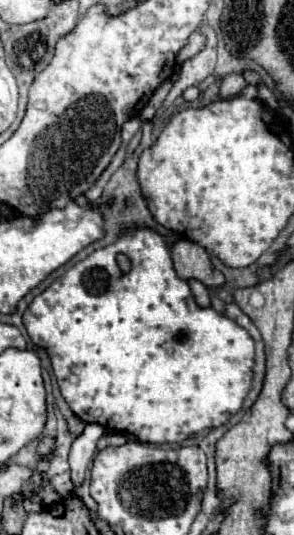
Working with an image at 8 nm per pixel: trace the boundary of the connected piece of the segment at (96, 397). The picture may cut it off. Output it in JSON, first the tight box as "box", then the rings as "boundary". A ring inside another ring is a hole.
{"box":[23,228,255,444],"boundary":[[[145,228],[145,230],[129,230],[125,232],[119,242],[109,244],[93,254],[89,254],[83,262],[75,264],[73,268],[67,270],[67,274],[61,280],[55,280],[49,288],[45,288],[39,296],[33,298],[33,302],[29,304],[29,308],[23,314],[23,324],[27,328],[27,334],[31,338],[31,342],[35,346],[43,346],[51,358],[51,366],[53,366],[53,374],[57,378],[61,396],[65,398],[65,402],[69,404],[71,412],[75,416],[79,416],[85,424],[89,422],[97,422],[101,426],[105,426],[107,432],[129,432],[133,436],[137,436],[139,442],[149,442],[149,444],[179,444],[183,440],[187,440],[187,436],[205,430],[205,428],[217,428],[221,424],[225,424],[229,420],[229,416],[233,416],[249,388],[251,388],[251,380],[253,380],[253,356],[255,356],[255,344],[253,338],[249,336],[249,332],[239,326],[235,320],[227,318],[225,314],[213,310],[213,308],[199,308],[191,288],[185,280],[177,278],[175,270],[173,270],[173,262],[171,262],[171,254],[167,243],[157,232]],[[123,252],[131,258],[131,270],[129,274],[123,274],[117,268],[115,256]],[[177,334],[185,334],[183,340],[177,340]]]}

